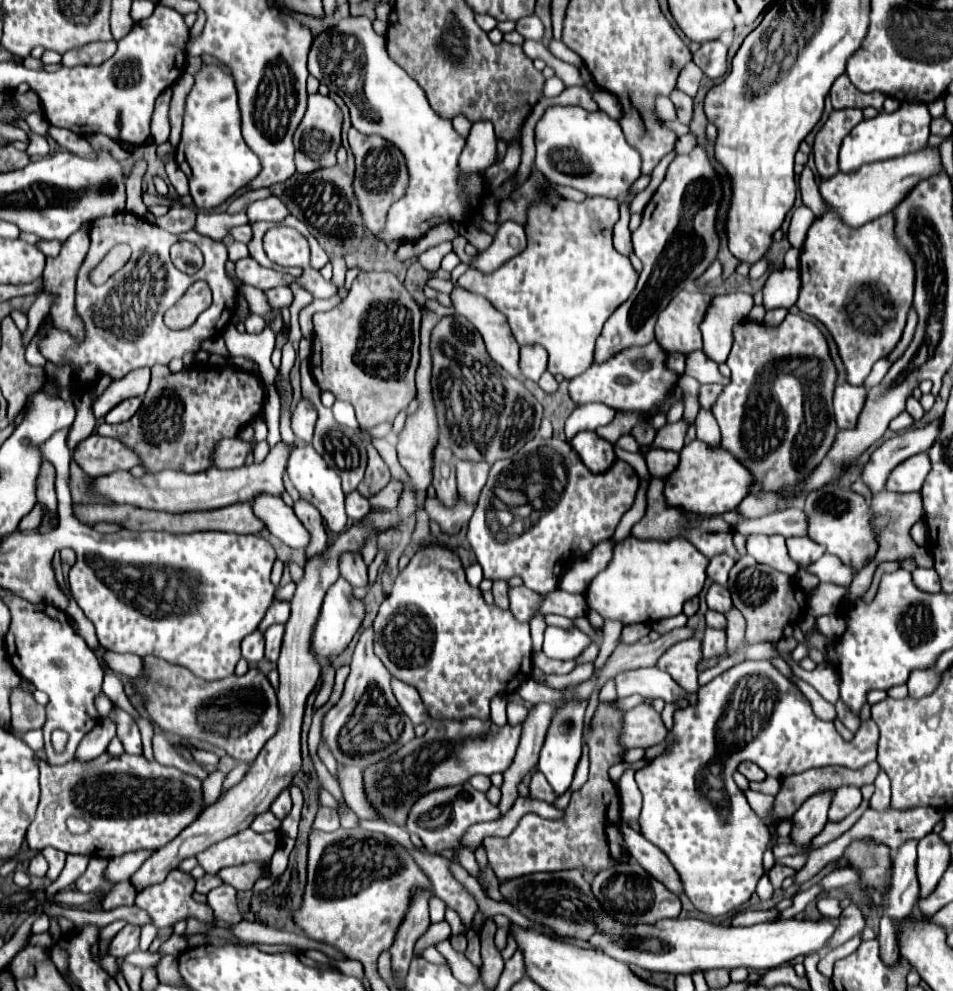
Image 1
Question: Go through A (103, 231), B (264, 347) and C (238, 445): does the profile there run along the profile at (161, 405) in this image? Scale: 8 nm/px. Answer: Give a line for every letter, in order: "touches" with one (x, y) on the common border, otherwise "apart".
A: touches (160, 364)
B: touches (262, 380)
C: touches (217, 444)

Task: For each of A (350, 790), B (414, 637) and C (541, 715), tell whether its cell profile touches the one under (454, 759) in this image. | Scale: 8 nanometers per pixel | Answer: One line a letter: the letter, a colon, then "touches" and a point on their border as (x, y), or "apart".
A: touches (367, 797)
B: touches (460, 719)
C: touches (516, 749)

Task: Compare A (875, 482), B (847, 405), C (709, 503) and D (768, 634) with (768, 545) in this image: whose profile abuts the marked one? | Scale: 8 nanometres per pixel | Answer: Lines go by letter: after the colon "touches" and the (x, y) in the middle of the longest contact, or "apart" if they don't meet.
A: apart
B: apart
C: apart
D: touches (768, 565)

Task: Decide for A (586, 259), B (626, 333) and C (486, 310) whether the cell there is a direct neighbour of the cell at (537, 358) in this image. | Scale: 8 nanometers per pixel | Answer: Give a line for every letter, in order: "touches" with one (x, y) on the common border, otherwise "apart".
A: touches (544, 348)
B: apart
C: touches (519, 364)

